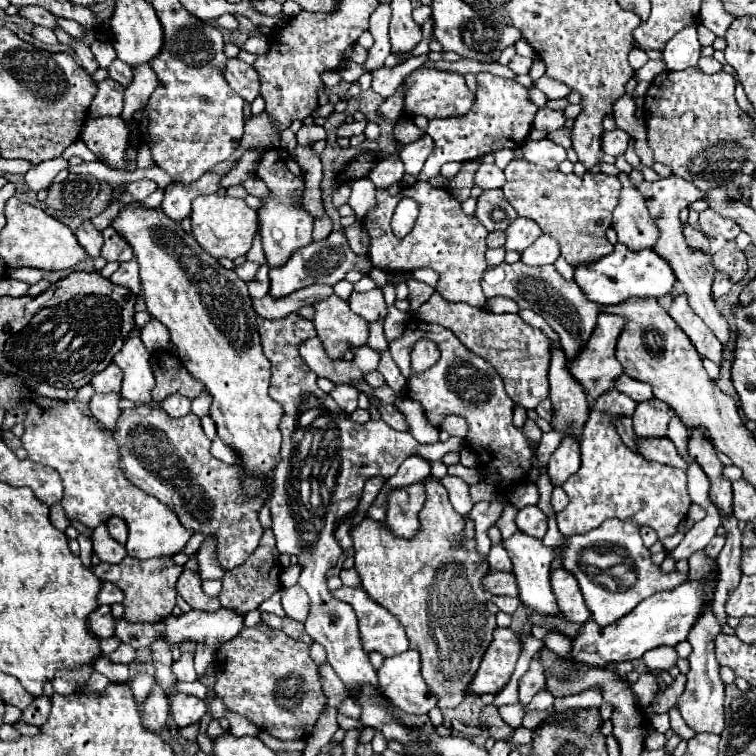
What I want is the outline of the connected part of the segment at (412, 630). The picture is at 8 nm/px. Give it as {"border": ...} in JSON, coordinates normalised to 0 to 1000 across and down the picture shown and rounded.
{"border":[[[575,631],[560,636],[565,647],[565,663],[562,671],[554,679],[554,689],[560,700],[544,713],[530,716],[528,710],[517,710],[517,705],[509,700],[504,689],[491,689],[488,684],[475,692],[464,702],[464,710],[470,716],[470,753],[478,763],[480,779],[488,784],[493,795],[499,795],[504,803],[517,808],[528,824],[533,827],[541,856],[552,858],[557,864],[557,890],[565,906],[573,911],[575,922],[581,922],[581,938],[589,935],[604,935],[615,919],[618,911],[634,885],[634,877],[652,848],[652,835],[657,829],[655,813],[644,808],[644,782],[639,779],[639,763],[647,758],[647,745],[639,739],[628,721],[623,718],[623,726],[618,718],[610,718],[612,700],[615,700],[615,684],[610,684],[594,665],[591,649],[583,644]]]}

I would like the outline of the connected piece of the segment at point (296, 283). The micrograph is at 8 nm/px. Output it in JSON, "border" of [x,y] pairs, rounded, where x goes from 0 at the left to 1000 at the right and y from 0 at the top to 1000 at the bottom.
{"border":[[[448,303],[448,306],[440,306],[435,313],[430,313],[425,319],[414,319],[406,327],[393,329],[385,337],[385,343],[377,345],[377,351],[361,353],[356,358],[356,366],[358,366],[358,385],[356,385],[356,390],[377,393],[380,388],[388,388],[393,382],[401,382],[401,380],[409,380],[409,377],[417,377],[417,374],[427,374],[427,377],[438,377],[440,380],[443,374],[456,369],[456,364],[464,356],[485,364],[493,356],[493,351],[491,351],[491,343],[485,337],[470,337],[467,335],[456,308]]]}

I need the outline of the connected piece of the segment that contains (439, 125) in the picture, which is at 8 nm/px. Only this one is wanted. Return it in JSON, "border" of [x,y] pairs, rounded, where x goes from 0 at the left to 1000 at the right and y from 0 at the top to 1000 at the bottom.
{"border":[[[649,97],[630,98],[630,110],[628,136],[615,152],[567,160],[567,168],[562,173],[575,187],[575,197],[562,213],[560,226],[554,229],[557,239],[567,239],[570,234],[575,234],[591,213],[612,216],[634,210],[644,202],[655,202],[660,197],[687,197],[697,184],[705,155],[713,144],[702,134],[700,118],[679,104],[663,104]]]}

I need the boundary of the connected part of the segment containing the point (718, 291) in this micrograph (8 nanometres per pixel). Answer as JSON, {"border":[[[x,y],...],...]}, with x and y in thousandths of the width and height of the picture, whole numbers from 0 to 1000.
{"border":[[[948,358],[948,361],[946,361],[946,372],[943,372],[943,393],[954,393],[954,390],[964,388],[967,380],[970,380],[967,369],[964,369],[959,361]]]}

